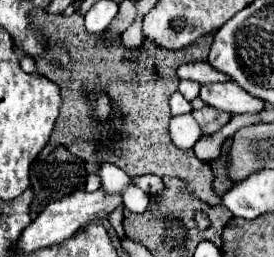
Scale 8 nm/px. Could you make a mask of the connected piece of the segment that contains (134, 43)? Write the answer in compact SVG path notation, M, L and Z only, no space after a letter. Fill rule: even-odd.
M138 18L128 32L122 34L122 44L126 44L126 48L130 48L130 52L136 52L138 48L142 48L142 42L144 42L144 36L140 32L140 24L142 24L142 18Z

